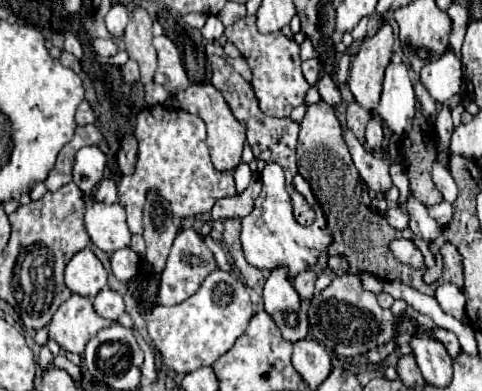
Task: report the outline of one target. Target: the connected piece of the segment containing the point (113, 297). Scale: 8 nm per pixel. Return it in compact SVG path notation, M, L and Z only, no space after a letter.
M108 286L102 288L94 298L94 310L108 320L118 320L124 314L124 300L118 292L110 290Z

